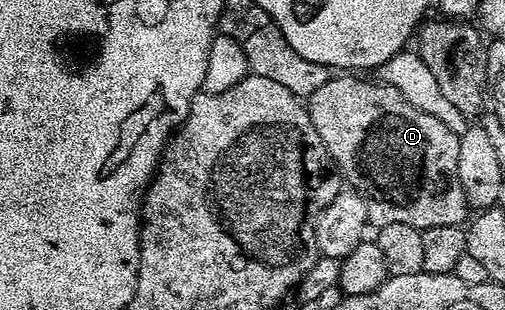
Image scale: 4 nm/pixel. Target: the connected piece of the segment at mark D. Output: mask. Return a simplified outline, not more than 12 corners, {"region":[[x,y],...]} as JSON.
{"region":[[332,75],[314,131],[373,226],[463,226],[459,136]]}

